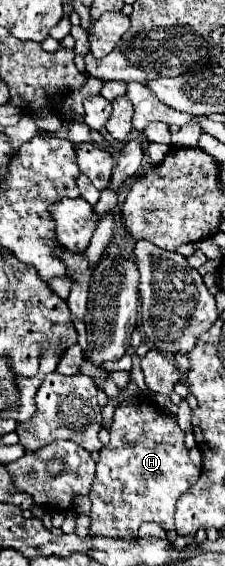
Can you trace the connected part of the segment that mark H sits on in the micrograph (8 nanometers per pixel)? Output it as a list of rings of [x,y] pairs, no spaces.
[[[129,402],[121,404],[115,410],[111,424],[111,442],[101,448],[97,460],[97,476],[93,482],[93,490],[89,494],[91,506],[91,534],[107,536],[107,538],[135,538],[137,528],[145,520],[153,520],[157,524],[165,524],[167,530],[173,528],[173,512],[181,494],[185,494],[199,478],[199,468],[195,468],[189,460],[189,450],[185,446],[185,434],[177,426],[177,420],[171,414],[161,412],[157,406],[149,402]]]

